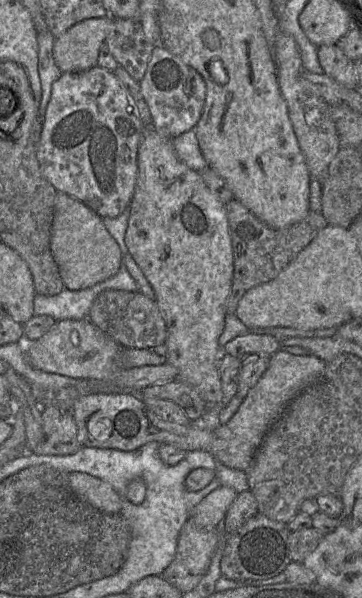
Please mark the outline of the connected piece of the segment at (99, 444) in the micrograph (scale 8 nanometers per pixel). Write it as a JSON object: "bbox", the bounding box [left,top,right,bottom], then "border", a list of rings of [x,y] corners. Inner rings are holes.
{"bbox":[72,350,326,471],"border":[[[277,350],[270,356],[267,370],[249,390],[234,416],[215,429],[203,429],[194,422],[180,425],[164,421],[143,403],[140,394],[90,394],[79,397],[72,415],[81,446],[120,451],[134,451],[149,442],[174,445],[187,452],[203,450],[224,466],[246,471],[270,427],[289,403],[325,372],[326,362],[313,355],[293,355]]]}

